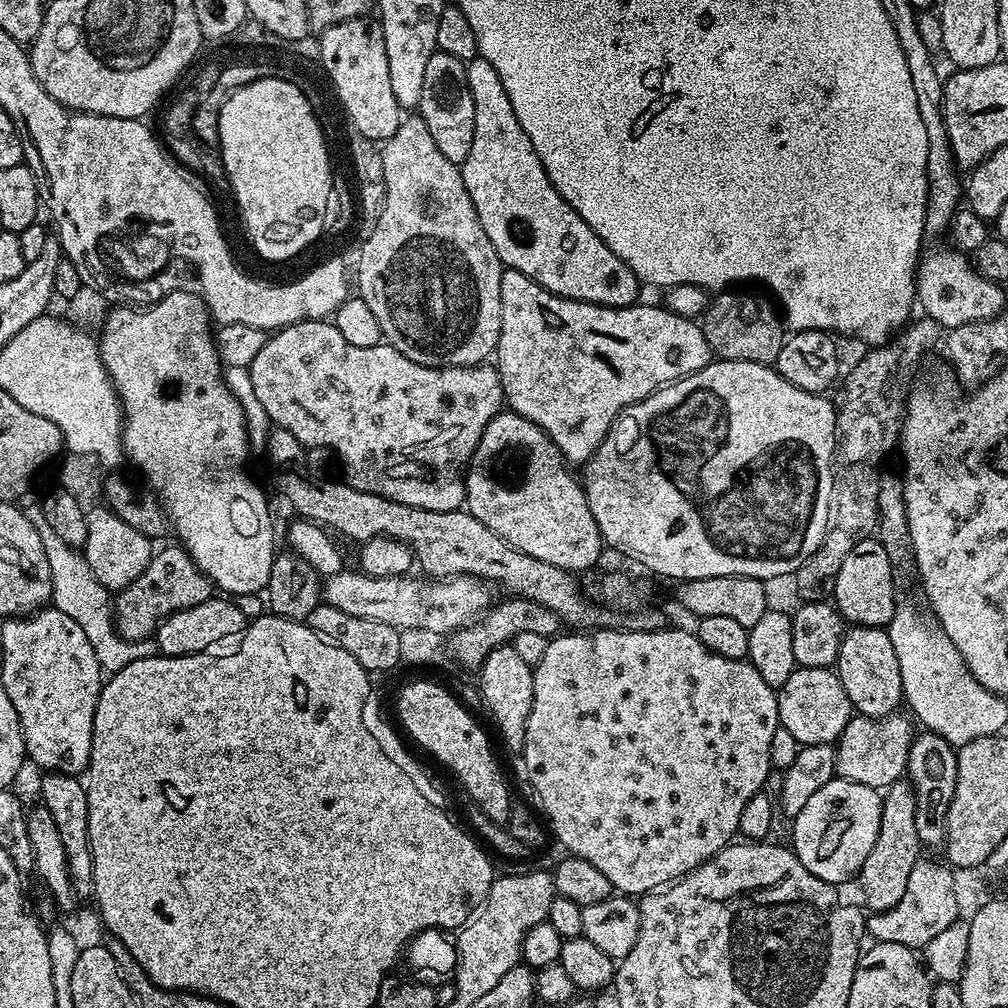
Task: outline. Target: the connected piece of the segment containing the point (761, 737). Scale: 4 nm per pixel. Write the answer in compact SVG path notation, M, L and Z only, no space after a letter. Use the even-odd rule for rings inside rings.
M665 626L653 632L626 632L618 628L601 628L599 630L576 630L568 634L572 636L564 635L557 634L551 637L546 650L542 654L542 658L534 665L532 674L532 681L534 682L533 705L530 706L530 714L526 718L525 742L522 751L524 772L528 775L528 780L532 783L534 791L548 792L548 816L546 815L546 820L550 825L551 835L553 832L560 839L561 846L565 848L563 851L578 858L586 858L586 862L591 862L598 871L606 874L606 878L610 878L613 889L617 893L629 898L639 898L645 892L654 892L657 888L665 887L673 883L677 878L688 875L698 866L709 863L724 848L733 843L734 837L738 832L738 818L742 818L742 809L746 807L746 802L750 802L750 798L754 798L754 794L762 791L765 787L764 783L768 780L768 772L773 771L773 766L770 762L770 741L774 738L774 730L780 727L776 692L766 684L765 679L758 674L752 663L749 663L747 659L731 660L723 657L722 654L712 652L706 645L702 644L695 631L689 629L687 632L684 628Z

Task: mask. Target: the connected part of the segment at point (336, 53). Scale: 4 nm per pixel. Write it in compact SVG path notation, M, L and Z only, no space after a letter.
M355 16L319 33L320 64L332 83L330 88L335 99L345 110L347 123L366 138L383 142L398 130L402 109L390 86L390 66L386 62L386 38L382 26L379 19L368 19Z

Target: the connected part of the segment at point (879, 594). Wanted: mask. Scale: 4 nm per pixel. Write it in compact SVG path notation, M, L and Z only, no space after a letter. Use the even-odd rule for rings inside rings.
M878 538L858 541L842 560L834 582L831 599L834 607L849 625L874 626L883 628L890 621L898 607L896 580L892 577L894 559Z

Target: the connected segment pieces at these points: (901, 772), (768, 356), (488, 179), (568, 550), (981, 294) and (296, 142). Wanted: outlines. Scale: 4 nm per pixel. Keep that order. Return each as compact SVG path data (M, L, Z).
M853 715L851 722L842 730L836 749L836 776L842 780L858 782L877 790L887 790L895 780L905 775L908 750L912 745L913 721L907 715L861 716Z
M740 290L717 291L699 321L700 331L706 334L709 353L722 360L775 365L778 350L782 350L786 339L786 324L781 313L760 296L736 291Z
M479 58L467 61L467 65L466 82L470 86L470 98L474 100L474 142L470 142L470 154L466 154L460 173L466 182L470 202L474 202L474 210L482 222L482 230L486 230L486 238L490 238L501 264L505 268L513 268L526 274L531 280L538 282L538 286L542 286L567 300L585 300L591 304L601 304L607 308L633 307L637 303L636 295L642 291L640 280L634 274L634 270L630 270L630 266L626 266L626 262L620 260L620 253L615 252L612 245L604 244L602 238L598 238L598 234L594 234L594 230L590 230L590 226L586 226L586 222L582 222L582 218L578 218L578 214L570 206L570 202L566 202L566 198L562 198L562 194L558 194L556 185L546 174L534 146L530 146L530 138L526 138L526 130L522 130L522 126L518 126L514 106L510 106L510 98L506 94L506 84L502 82L502 78L498 78L498 68L490 66L490 62Z
M501 410L490 426L482 430L482 438L462 477L466 510L478 518L482 526L494 530L498 538L522 550L522 554L530 554L530 558L538 558L538 562L550 562L550 566L558 566L567 572L581 574L599 562L600 555L606 552L606 545L600 537L598 524L594 522L594 514L590 514L581 481L577 477L575 480L568 471L569 465L558 446L554 446L552 439L537 424L522 418L517 412Z
M945 246L941 252L923 253L916 270L916 299L924 307L923 315L935 320L941 329L951 330L959 324L993 320L1004 309L1004 288L988 280L974 266L973 261L963 252Z
M273 74L270 78L250 82L250 86L242 86L242 90L230 94L230 98L222 106L220 111L220 147L218 149L218 155L224 159L222 171L229 178L231 195L236 196L236 204L240 207L240 216L244 219L244 228L248 231L248 240L256 247L256 252L262 259L288 260L291 256L298 255L307 244L314 243L325 231L324 215L326 214L327 198L331 190L334 169L332 169L331 162L328 161L328 148L324 144L328 145L326 137L303 90L298 85L292 84L291 80L281 80L279 75Z

